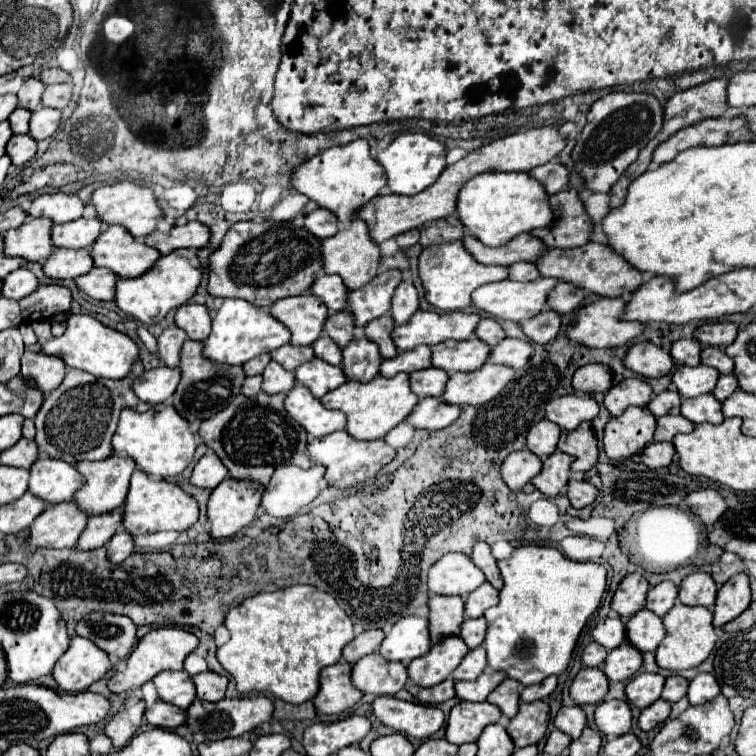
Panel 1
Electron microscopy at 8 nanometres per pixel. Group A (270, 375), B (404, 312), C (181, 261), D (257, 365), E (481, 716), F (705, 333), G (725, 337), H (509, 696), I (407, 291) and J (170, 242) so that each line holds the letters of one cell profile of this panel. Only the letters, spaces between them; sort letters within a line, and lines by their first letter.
A
B I
C
D
E
F G
H
J

